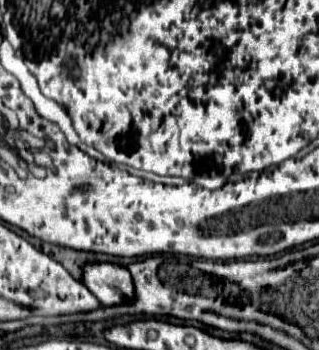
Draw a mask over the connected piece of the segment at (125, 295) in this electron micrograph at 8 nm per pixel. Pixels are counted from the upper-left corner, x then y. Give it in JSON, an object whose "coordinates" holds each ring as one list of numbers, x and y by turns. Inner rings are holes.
{"coordinates":[[88,262,82,268,82,284,104,306,128,302,134,294,130,272,112,262]]}

